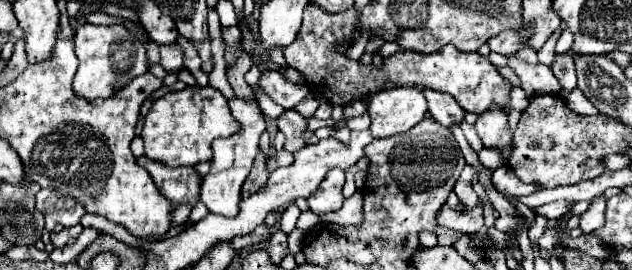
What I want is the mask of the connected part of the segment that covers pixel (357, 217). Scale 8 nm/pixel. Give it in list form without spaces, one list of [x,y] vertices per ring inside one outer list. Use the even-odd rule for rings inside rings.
[[[356,192],[354,196],[344,200],[342,208],[328,214],[320,214],[320,220],[330,222],[330,224],[340,224],[340,226],[362,222],[362,194]]]

